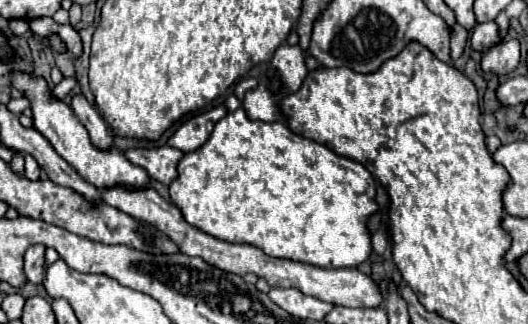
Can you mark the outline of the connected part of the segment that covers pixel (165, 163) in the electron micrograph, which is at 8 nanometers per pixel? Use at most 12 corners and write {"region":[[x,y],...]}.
{"region":[[166,145],[132,149],[126,157],[154,181],[170,185],[184,153]]}

